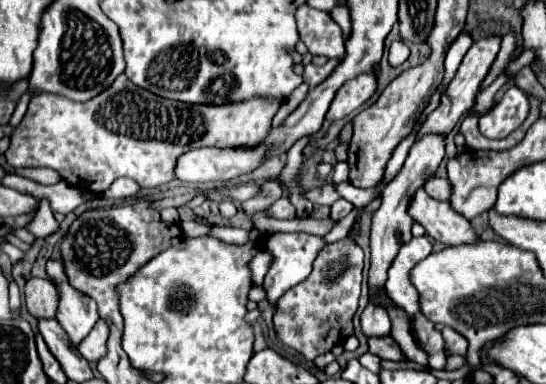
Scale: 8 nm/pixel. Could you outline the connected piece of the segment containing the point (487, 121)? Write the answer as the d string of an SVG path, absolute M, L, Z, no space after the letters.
M513 85L505 91L501 103L479 119L479 131L487 139L505 139L527 119L527 115L529 95L521 87Z

